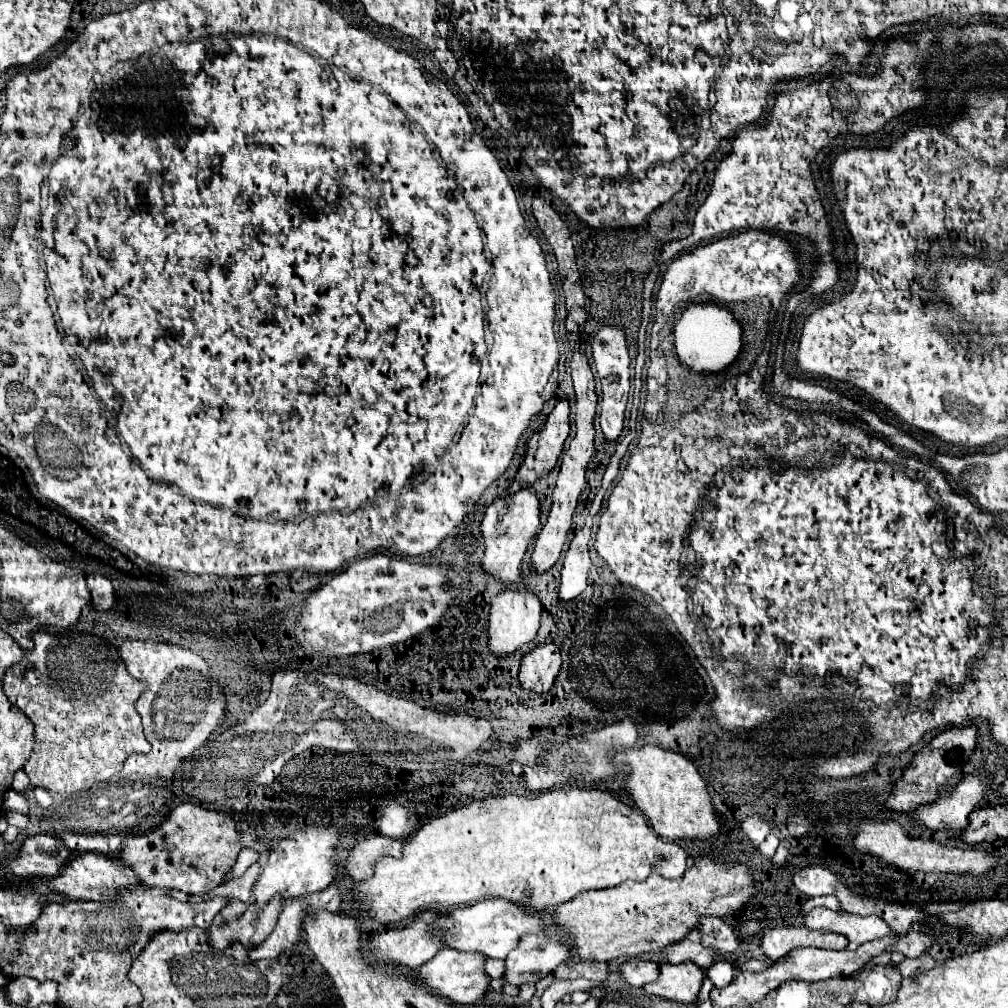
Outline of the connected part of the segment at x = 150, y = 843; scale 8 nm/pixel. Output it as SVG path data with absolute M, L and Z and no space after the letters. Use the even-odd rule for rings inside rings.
M197 804L177 806L157 828L125 840L121 860L129 864L143 884L159 888L177 888L193 896L205 896L217 888L225 874L235 866L243 850L241 834L231 816L205 810Z

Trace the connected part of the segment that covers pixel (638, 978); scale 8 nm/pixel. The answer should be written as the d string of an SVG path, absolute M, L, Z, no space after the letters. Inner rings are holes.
M627 960L621 964L621 972L627 984L631 986L645 986L657 980L659 962L653 960Z

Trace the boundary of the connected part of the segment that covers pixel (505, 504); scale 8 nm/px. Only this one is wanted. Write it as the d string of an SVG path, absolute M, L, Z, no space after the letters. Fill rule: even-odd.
M523 488L523 490L517 490L513 494L505 494L497 500L493 500L491 506L487 506L485 510L485 516L483 516L483 522L481 522L481 536L485 540L485 556L483 556L483 570L491 576L497 576L501 578L503 582L515 582L519 580L519 568L521 568L521 562L523 562L523 556L525 556L525 550L529 546L529 542L533 540L533 536L537 534L539 530L539 498L535 496L533 488Z

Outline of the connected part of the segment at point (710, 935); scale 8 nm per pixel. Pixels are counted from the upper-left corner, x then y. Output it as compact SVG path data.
M701 918L701 932L703 932L703 944L713 946L723 954L735 952L739 946L735 930L727 926L721 918Z

